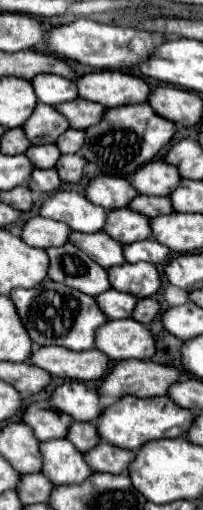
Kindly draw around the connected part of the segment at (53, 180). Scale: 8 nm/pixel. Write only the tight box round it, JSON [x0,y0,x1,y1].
[28,169,62,193]

